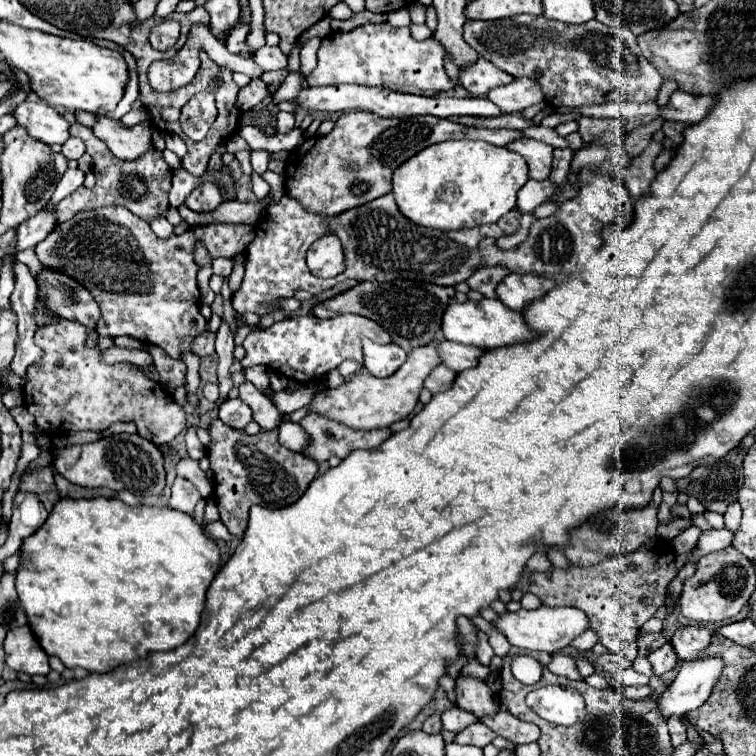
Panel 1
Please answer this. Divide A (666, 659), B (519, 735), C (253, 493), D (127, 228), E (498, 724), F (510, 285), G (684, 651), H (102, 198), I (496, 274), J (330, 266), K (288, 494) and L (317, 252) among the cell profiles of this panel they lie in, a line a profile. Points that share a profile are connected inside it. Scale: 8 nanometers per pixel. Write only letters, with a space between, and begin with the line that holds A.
A
B E
C K
D
F
G
H
I
J L

